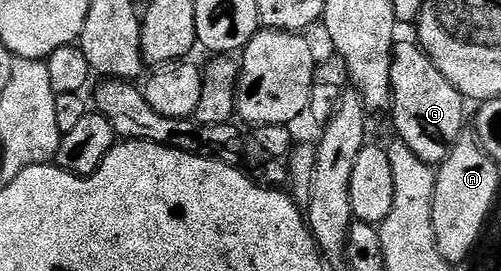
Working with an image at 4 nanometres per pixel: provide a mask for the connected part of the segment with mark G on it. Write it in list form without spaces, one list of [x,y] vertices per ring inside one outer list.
[[[402,40],[395,45],[390,92],[397,141],[412,148],[412,152],[431,168],[437,167],[463,137],[462,94],[455,86],[448,84],[444,72],[440,72],[440,68],[432,64],[430,57],[414,40]]]

